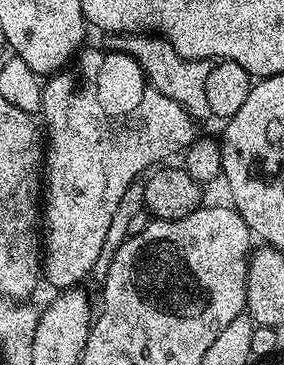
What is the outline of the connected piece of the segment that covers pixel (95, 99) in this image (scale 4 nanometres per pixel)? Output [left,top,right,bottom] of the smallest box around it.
[40,46,191,290]

